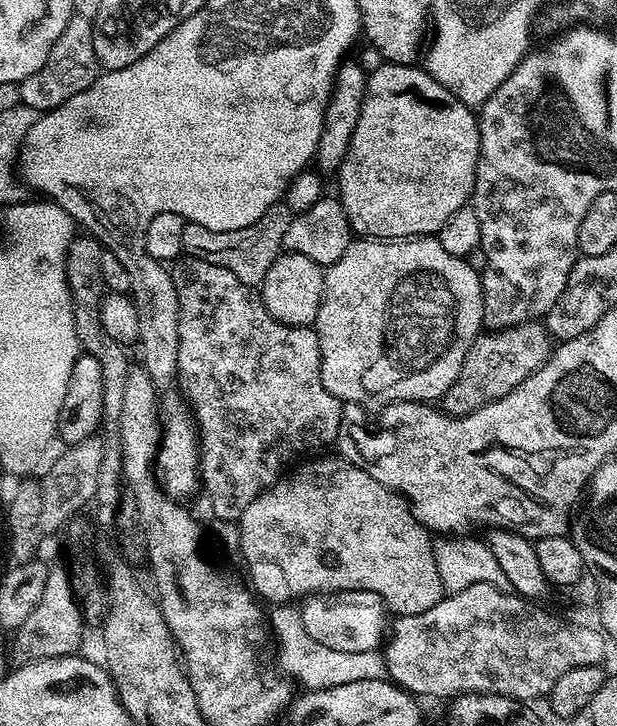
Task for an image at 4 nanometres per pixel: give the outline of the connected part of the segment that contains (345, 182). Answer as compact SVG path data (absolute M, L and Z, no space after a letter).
M381 63L381 68L371 69L368 76L368 85L364 91L362 110L358 114L358 126L354 126L354 134L350 138L350 150L346 150L346 158L342 162L338 173L340 179L340 192L338 199L340 205L346 210L346 218L350 222L353 233L373 240L406 240L413 236L432 236L439 233L440 227L460 208L471 201L475 189L476 167L480 157L480 125L478 116L473 109L457 100L446 86L442 86L423 67L416 68L412 64Z

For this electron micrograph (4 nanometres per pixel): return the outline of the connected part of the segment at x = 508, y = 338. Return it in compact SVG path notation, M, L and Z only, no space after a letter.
M540 322L516 324L513 328L497 328L487 334L477 336L475 342L472 343L462 362L462 370L458 370L458 378L454 378L450 390L446 390L446 394L442 398L443 411L450 416L465 416L506 394L510 394L510 390L517 388L530 374L537 372L554 351L553 337L549 336L547 327Z

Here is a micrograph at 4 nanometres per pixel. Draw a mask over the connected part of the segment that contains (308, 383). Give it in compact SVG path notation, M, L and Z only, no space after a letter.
M184 258L175 265L172 272L173 284L177 290L177 304L178 304L178 362L177 370L178 375L178 388L182 393L184 400L186 401L191 415L194 417L194 424L198 429L199 435L199 477L202 479L202 488L208 491L208 500L212 503L213 517L217 521L239 521L240 515L246 510L246 506L250 506L250 502L254 502L254 498L258 498L258 494L262 494L271 484L275 484L277 480L281 479L282 473L289 467L288 459L291 456L303 457L305 454L315 453L317 450L324 450L329 446L335 445L336 435L338 434L338 426L340 425L340 409L342 402L337 396L332 396L330 390L326 390L326 386L322 386L322 374L320 373L320 347L318 346L318 338L316 337L316 329L312 326L305 326L302 328L295 328L292 324L283 324L274 319L271 314L266 310L264 301L260 299L260 293L251 284L243 284L238 282L238 278L234 278L234 274L230 274L230 270L226 270L222 266L214 266L214 262L206 262L205 260L193 260L191 258Z

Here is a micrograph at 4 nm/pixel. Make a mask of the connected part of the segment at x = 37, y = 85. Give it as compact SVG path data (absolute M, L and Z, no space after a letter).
M74 14L70 22L66 22L66 30L62 30L58 42L54 42L46 62L42 62L34 74L20 81L20 103L36 114L49 112L62 106L62 102L74 98L74 94L89 88L101 74L100 59L94 50L93 21Z

